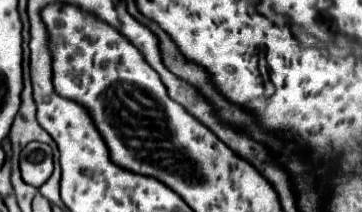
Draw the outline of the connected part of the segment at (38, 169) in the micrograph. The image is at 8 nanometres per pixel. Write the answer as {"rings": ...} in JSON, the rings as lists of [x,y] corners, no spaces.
{"rings":[[[30,142],[20,154],[22,180],[30,186],[40,188],[52,174],[52,148],[42,142]]]}

